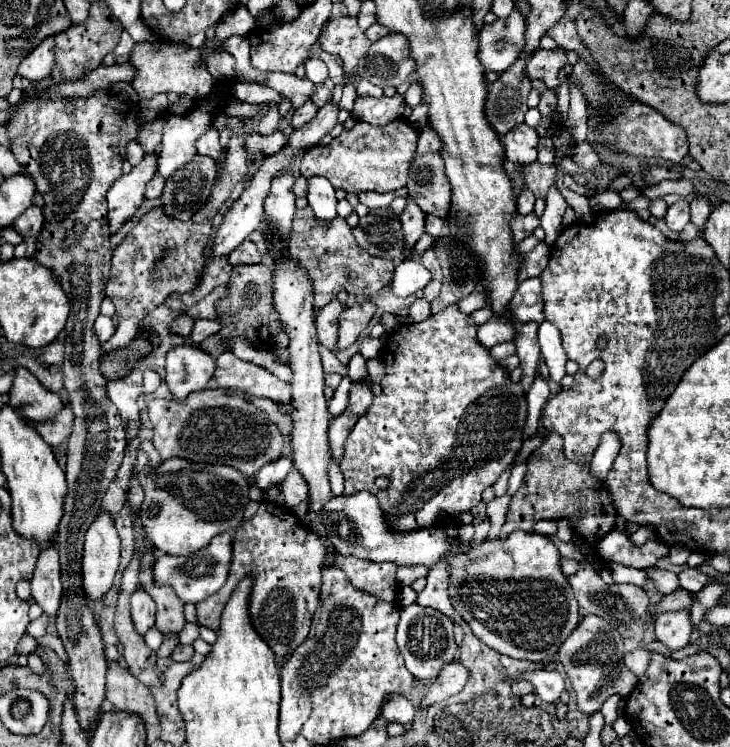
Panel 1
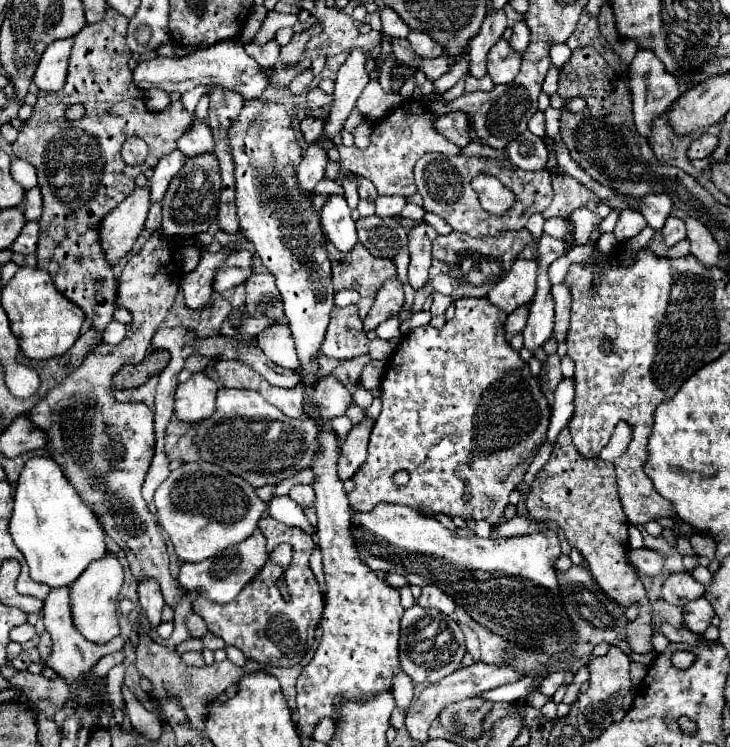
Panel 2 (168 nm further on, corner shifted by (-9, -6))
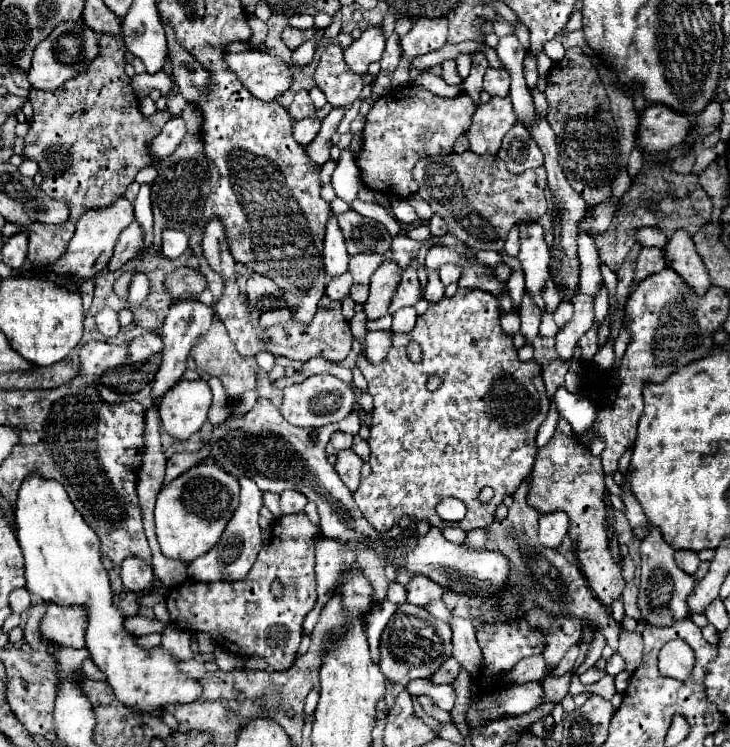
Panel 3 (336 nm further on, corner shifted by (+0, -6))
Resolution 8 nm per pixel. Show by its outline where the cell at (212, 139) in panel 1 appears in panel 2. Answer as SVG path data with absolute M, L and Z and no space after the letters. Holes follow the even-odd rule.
M194 120L194 122L190 124L190 128L182 134L182 138L178 138L176 148L178 148L182 154L186 154L186 156L210 152L210 150L214 148L214 140L212 140L212 134L210 134L208 124Z

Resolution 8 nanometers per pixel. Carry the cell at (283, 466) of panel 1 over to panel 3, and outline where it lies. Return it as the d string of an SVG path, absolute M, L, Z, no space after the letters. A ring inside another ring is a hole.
M241 478L241 502L239 508L235 510L233 518L229 520L229 526L225 530L231 530L231 542L219 542L215 544L205 556L199 556L197 560L193 560L187 566L187 578L195 580L195 582L217 582L217 580L225 580L225 582L239 582L245 578L245 574L249 574L251 566L255 564L255 558L259 554L259 548L263 544L263 536L261 536L261 528L257 524L257 516L259 516L259 508L263 506L263 492L257 490L257 484L251 478Z

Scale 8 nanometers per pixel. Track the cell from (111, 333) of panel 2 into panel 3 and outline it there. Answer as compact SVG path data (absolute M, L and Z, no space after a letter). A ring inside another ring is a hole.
M103 308L99 310L97 314L97 328L103 336L111 338L111 336L117 336L119 332L119 320L117 320L117 312L111 310L111 308Z

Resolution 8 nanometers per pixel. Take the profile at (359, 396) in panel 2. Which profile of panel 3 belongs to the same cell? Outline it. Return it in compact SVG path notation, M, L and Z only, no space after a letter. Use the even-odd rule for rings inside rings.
M259 398L255 406L245 416L227 416L225 422L213 426L213 438L207 442L209 462L221 466L225 472L233 474L235 478L247 476L257 482L259 490L269 492L283 492L287 488L295 488L303 492L311 502L317 504L319 518L321 518L321 532L327 538L335 538L341 542L359 542L363 536L377 538L381 536L357 510L357 504L341 482L335 468L327 462L325 444L329 434L337 430L347 432L353 436L360 429L359 405L345 419L338 423L321 426L319 428L301 428L285 422L281 412L265 398Z

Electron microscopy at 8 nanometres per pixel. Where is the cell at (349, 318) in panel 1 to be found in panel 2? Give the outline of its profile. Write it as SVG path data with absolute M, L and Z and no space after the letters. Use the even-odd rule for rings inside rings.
M390 278L386 280L386 284L382 284L382 288L378 290L376 298L374 298L374 306L370 308L370 314L364 318L364 332L374 330L380 322L398 316L402 304L404 304L404 290L402 290L402 282L400 278Z

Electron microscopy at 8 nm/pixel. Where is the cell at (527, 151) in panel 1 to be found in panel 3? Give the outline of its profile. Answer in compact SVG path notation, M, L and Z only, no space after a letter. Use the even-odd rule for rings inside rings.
M515 124L505 134L497 156L509 166L509 172L513 172L513 174L521 174L525 170L543 166L543 154L539 150L537 142L521 124Z

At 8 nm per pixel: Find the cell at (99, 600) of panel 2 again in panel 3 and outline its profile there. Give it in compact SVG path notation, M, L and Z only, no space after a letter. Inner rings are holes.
M49 602L47 612L41 620L43 640L53 640L61 646L85 648L85 630L87 630L85 606L59 606Z

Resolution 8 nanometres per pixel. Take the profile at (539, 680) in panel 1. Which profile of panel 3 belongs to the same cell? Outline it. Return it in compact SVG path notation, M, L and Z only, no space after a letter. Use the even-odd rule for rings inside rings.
M417 680L411 682L407 688L413 696L425 694L429 698L433 698L441 708L445 710L453 710L453 702L455 702L455 690L449 684L435 684L431 680Z

